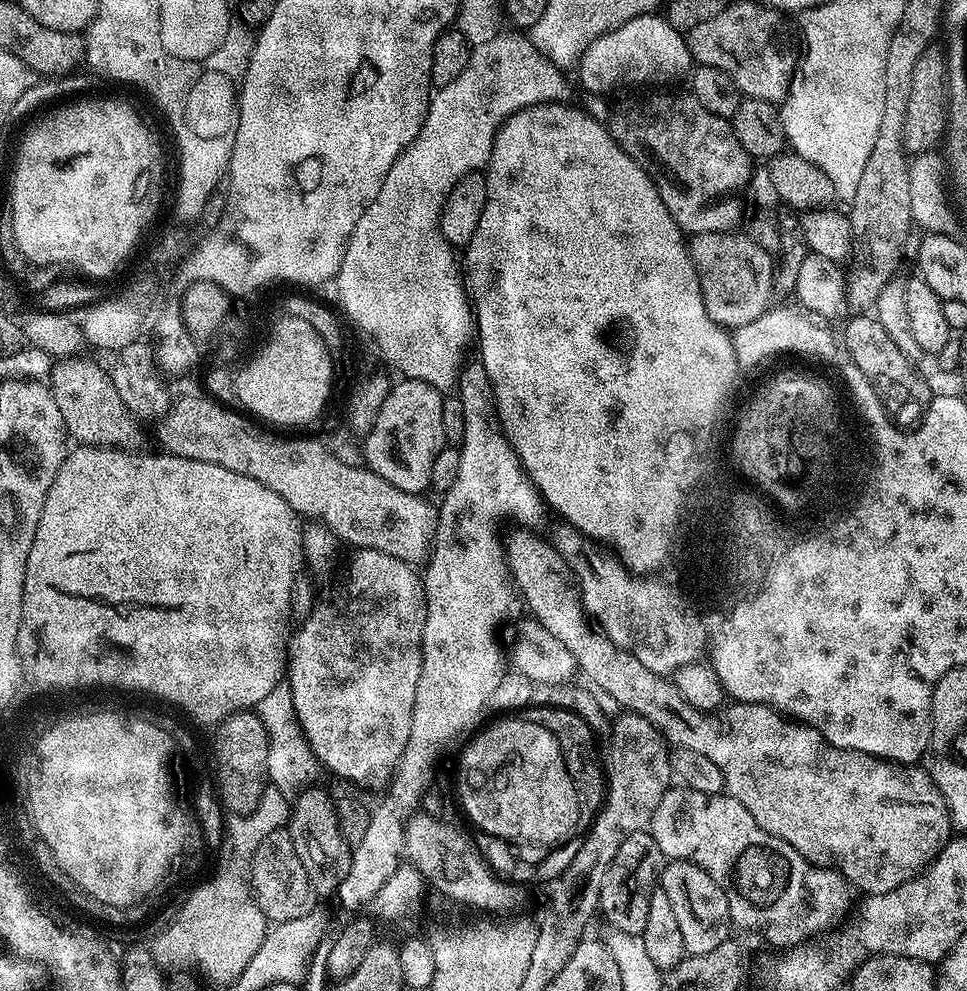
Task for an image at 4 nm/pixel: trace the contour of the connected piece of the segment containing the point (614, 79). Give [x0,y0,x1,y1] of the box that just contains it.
[578,14,694,92]

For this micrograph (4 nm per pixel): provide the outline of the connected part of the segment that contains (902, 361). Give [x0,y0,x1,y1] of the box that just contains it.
[842,314,930,430]

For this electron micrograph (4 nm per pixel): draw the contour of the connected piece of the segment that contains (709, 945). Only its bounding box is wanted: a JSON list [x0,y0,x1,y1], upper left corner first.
[658,860,733,955]

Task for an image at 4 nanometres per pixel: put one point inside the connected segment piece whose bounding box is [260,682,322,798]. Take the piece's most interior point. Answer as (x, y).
(293, 766)

